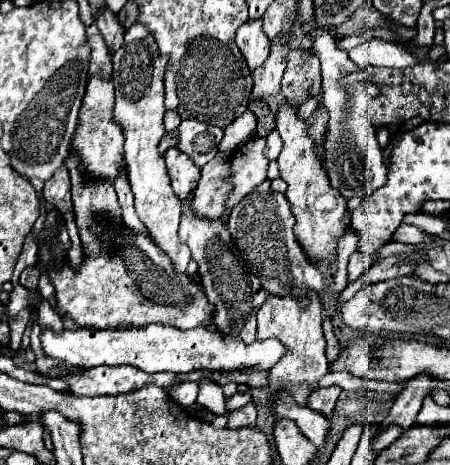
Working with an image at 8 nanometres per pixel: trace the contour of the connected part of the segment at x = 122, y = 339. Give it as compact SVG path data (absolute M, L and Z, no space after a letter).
M153 323L129 331L101 331L101 329L77 329L63 331L61 335L51 329L41 333L41 345L45 355L65 361L77 367L99 367L99 365L133 365L145 373L191 373L191 371L243 371L257 369L269 371L287 349L277 339L253 341L245 345L239 337L221 335L209 329L173 329L169 325Z

